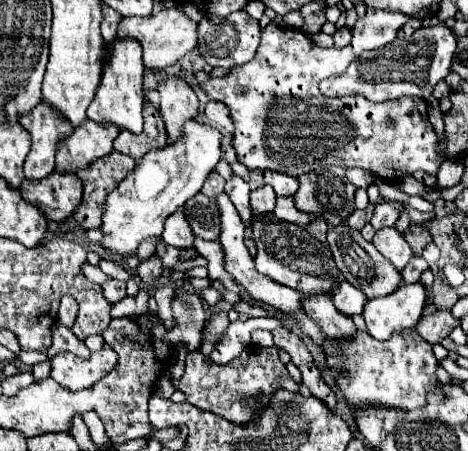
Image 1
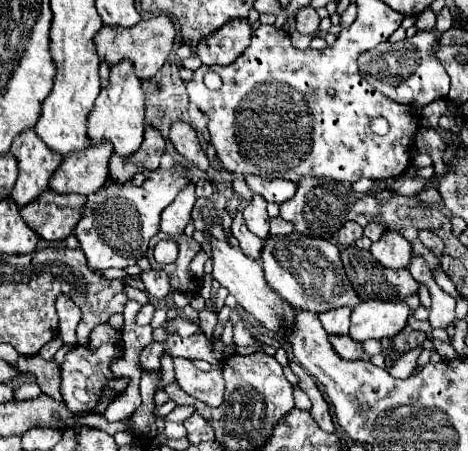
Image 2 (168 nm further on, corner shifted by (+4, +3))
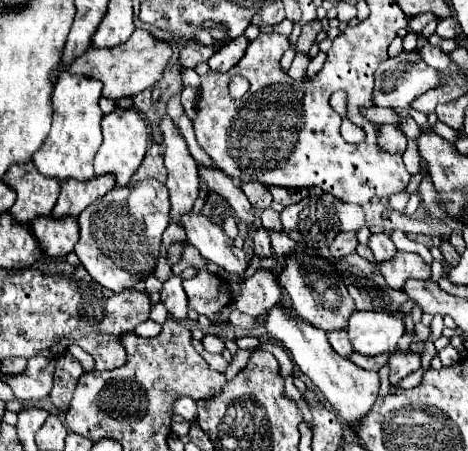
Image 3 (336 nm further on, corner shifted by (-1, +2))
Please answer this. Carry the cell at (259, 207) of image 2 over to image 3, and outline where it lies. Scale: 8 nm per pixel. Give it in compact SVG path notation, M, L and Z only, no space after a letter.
M266 229L264 231L254 231L252 233L252 241L254 241L254 251L260 259L264 257L272 257L272 247L270 247L270 239L266 239Z

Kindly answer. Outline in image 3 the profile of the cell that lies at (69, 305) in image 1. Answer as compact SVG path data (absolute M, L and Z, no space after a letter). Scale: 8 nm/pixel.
M68 347L68 351L80 361L80 365L84 367L84 371L94 371L94 357L90 353L86 353L80 347Z

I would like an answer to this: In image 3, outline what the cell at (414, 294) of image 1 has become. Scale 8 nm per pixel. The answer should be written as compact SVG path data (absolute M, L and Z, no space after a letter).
M356 311L348 319L348 339L356 353L376 357L392 353L404 335L404 319L372 311Z

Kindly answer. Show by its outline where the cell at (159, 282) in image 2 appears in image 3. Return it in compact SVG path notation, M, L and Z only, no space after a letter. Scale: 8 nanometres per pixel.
M178 275L170 277L164 283L164 291L160 293L160 297L174 319L186 319L188 303L186 303L186 293L182 289L182 277L178 277Z

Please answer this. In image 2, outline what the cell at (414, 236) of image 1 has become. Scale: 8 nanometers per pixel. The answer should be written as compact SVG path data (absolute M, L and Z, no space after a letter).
M419 230L419 240L435 254L435 256L439 256L441 252L443 252L443 242L439 244L439 238L433 234L433 232L429 232L429 230Z

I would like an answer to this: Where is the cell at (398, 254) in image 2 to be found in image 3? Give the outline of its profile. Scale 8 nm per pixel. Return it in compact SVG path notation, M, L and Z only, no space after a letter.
M396 253L396 257L390 263L380 265L380 271L392 289L404 289L404 283L408 279L432 277L428 263L424 263L422 257L416 253Z

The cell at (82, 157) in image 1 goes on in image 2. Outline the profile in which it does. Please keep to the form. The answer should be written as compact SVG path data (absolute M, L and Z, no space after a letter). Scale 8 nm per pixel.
M101 140L99 144L89 144L83 150L69 152L63 156L61 166L51 178L51 190L75 192L75 194L93 194L97 192L109 176L109 156L113 146Z

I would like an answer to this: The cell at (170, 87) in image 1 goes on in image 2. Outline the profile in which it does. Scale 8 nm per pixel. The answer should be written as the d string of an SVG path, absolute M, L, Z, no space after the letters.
M175 120L171 124L171 132L169 132L169 140L175 146L175 150L193 166L199 166L203 170L209 168L209 160L205 156L205 152L201 150L197 132L193 126L189 126L183 120Z

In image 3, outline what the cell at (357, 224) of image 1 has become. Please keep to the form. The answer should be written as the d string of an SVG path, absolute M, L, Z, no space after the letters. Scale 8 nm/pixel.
M338 233L336 239L330 243L330 253L334 257L340 257L340 255L350 255L356 251L356 233Z

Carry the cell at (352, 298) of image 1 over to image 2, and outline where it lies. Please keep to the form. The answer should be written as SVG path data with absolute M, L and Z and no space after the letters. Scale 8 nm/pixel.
M347 306L319 314L319 320L329 334L347 334L349 332L349 318L351 318L351 308L347 308Z

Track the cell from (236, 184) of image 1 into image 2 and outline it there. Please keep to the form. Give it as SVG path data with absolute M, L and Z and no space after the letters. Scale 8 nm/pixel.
M235 212L235 214L233 214L231 234L239 240L239 248L241 248L247 256L251 256L251 258L259 258L263 240L257 238L257 236L253 236L253 232L245 226L245 220L243 220L241 212Z

